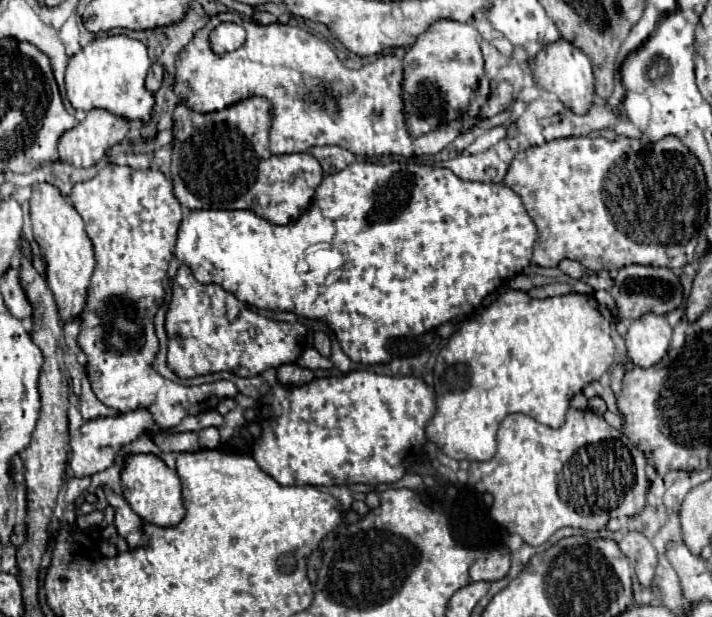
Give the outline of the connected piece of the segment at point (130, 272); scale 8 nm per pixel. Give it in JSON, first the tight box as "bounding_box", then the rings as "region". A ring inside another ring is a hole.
{"bounding_box":[70,166,238,430],"region":[[[104,166],[92,180],[78,182],[72,188],[70,200],[82,220],[86,222],[86,232],[94,244],[96,268],[90,278],[86,306],[80,314],[80,334],[78,346],[86,354],[86,372],[92,384],[94,394],[100,402],[118,412],[136,410],[148,406],[156,426],[160,430],[174,428],[184,416],[200,414],[210,408],[216,408],[220,400],[234,398],[238,390],[232,382],[220,380],[214,384],[202,386],[182,386],[170,380],[164,380],[154,368],[152,362],[158,352],[158,338],[154,332],[154,316],[164,304],[164,278],[168,264],[174,254],[176,232],[182,222],[182,206],[172,194],[172,182],[158,170],[130,170],[128,166]]]}

